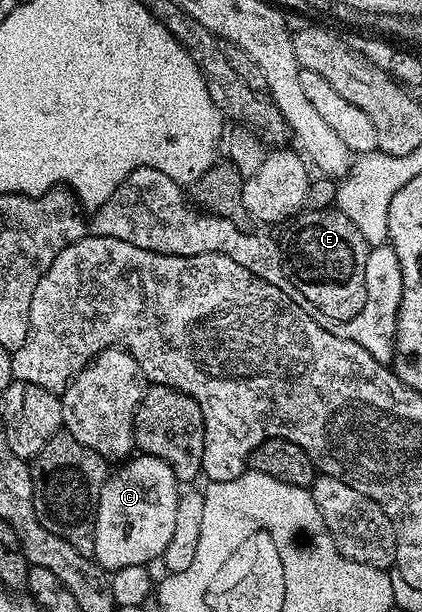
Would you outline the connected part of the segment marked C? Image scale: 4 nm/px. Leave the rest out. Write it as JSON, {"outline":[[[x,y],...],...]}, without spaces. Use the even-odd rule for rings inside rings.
{"outline":[[[135,455],[107,475],[98,499],[94,523],[96,550],[93,559],[99,568],[114,573],[124,566],[153,565],[163,554],[176,530],[176,506],[180,481],[160,458]]]}

